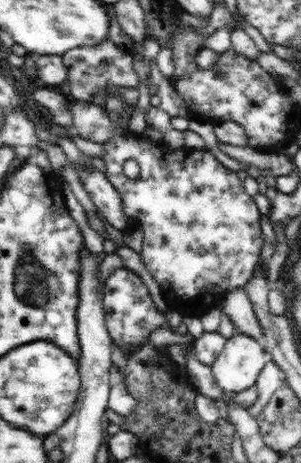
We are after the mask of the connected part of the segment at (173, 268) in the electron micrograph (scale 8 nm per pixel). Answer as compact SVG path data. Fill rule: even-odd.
M105 111L105 113L115 126L121 128L121 131L114 133L106 142L101 143L103 153L100 157L104 160L104 166L106 167L106 171L103 173L122 197L123 213L130 220L128 226L131 227L135 225L144 232L141 260L146 266L146 270L152 275L152 278L160 285L162 292L166 292L166 294L176 294L178 302L183 300L183 304L190 304L192 306L192 315L196 314L200 316L203 311L220 305L221 300L228 291L245 289L253 271L258 266L258 260L263 249L262 247L266 242L266 236L262 233L262 229L260 229L260 216L262 214L258 211L253 197L244 191L244 187L242 186L243 182L240 181L240 178L236 175L237 172L224 167L209 150L194 150L186 146L175 149L168 144L162 143L154 145L154 143L148 143L146 139L138 139L140 133L132 133L127 128L128 116L118 116L118 113L111 113L110 111ZM126 160L136 160L139 164L140 172L136 179L130 179L124 175L124 162L126 162Z

